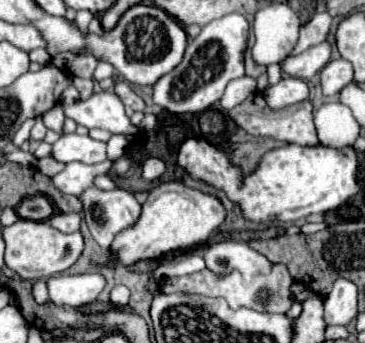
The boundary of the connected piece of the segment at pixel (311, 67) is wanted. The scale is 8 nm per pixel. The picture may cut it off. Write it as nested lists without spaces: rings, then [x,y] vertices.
[[[327,42],[317,44],[297,56],[287,56],[279,66],[287,76],[295,76],[295,78],[311,78],[315,76],[331,58],[331,46]]]

